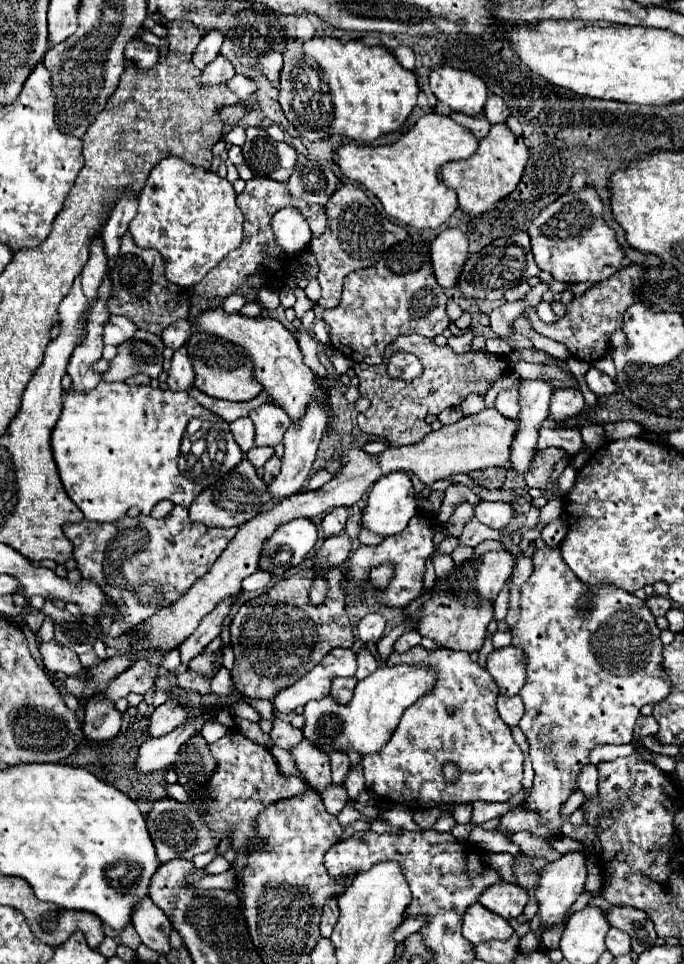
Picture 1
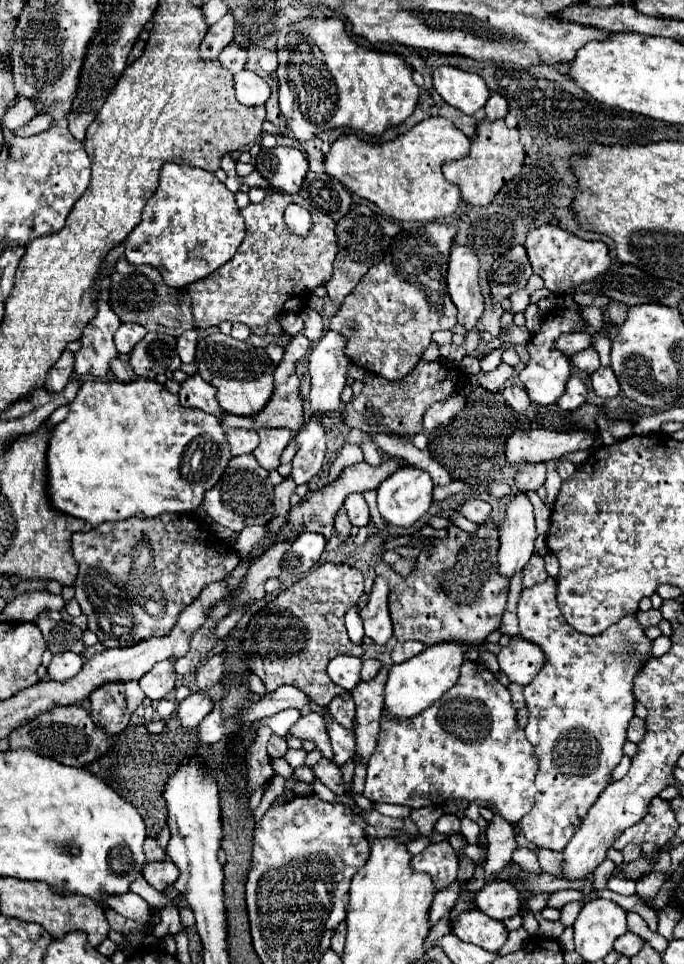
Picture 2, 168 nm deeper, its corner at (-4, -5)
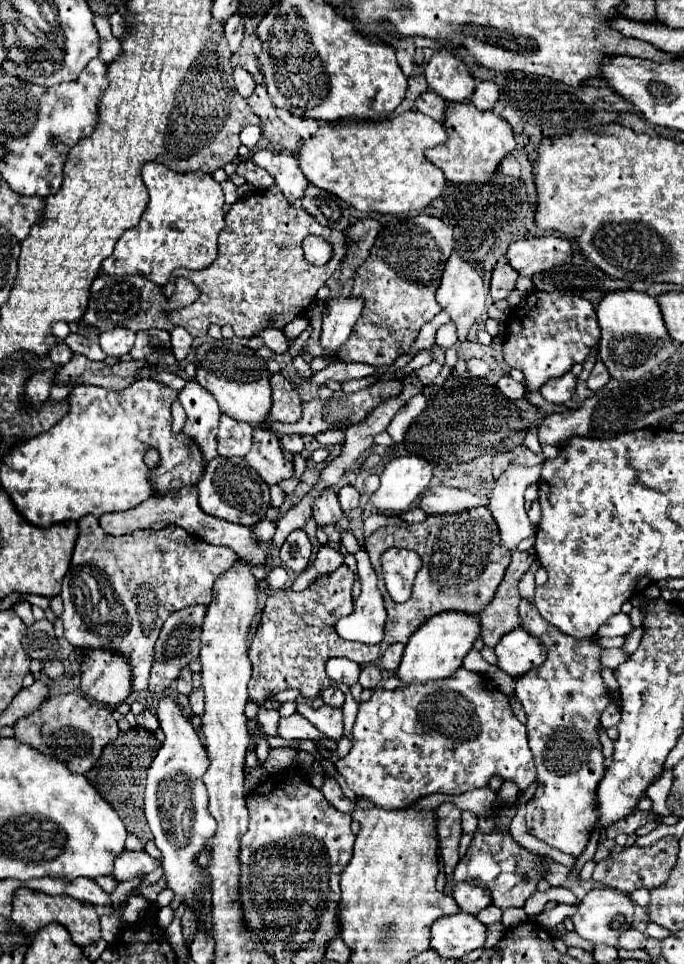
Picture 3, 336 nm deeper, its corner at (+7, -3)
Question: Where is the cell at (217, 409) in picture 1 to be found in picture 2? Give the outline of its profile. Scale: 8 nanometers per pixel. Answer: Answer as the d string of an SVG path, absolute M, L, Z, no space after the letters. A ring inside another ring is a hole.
M297 334L293 338L293 342L285 348L285 356L283 362L277 366L275 370L275 392L271 402L267 404L267 408L263 412L259 412L259 416L231 416L225 414L223 416L223 426L225 428L247 428L247 430L259 430L259 428L289 428L293 432L297 432L303 426L303 396L301 396L301 380L295 374L295 364L307 354L309 348L309 340L303 334Z

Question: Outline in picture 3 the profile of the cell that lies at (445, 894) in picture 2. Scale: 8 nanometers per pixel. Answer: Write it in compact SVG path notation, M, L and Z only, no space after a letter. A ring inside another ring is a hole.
M474 834L474 840L464 858L456 864L452 872L454 886L458 882L474 880L478 886L484 886L492 892L494 906L506 910L514 906L524 906L524 902L536 892L538 880L542 880L542 858L518 846L510 834Z

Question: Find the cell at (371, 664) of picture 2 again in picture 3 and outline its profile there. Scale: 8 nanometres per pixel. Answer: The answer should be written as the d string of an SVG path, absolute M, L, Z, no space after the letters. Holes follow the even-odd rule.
M368 664L368 666L360 668L360 680L358 682L364 688L376 688L380 684L380 680L382 680L382 674L374 664Z

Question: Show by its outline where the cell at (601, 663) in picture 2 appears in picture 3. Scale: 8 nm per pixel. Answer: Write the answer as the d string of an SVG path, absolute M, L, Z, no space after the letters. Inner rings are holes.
M522 598L518 612L522 628L548 650L548 658L540 668L516 680L516 696L526 712L528 742L538 770L536 792L526 802L526 830L548 846L578 856L598 822L598 812L594 810L596 786L606 770L602 746L598 744L600 714L610 702L610 692L602 680L600 658L604 648L598 636L574 640L568 634L560 634L550 622L540 618L532 600Z

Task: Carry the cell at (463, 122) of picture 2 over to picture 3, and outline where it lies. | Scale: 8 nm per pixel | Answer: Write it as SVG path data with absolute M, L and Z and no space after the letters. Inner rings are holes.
M424 92L416 100L416 108L418 108L418 112L434 118L436 122L444 122L444 118L446 118L446 102L440 96L436 96L434 92Z

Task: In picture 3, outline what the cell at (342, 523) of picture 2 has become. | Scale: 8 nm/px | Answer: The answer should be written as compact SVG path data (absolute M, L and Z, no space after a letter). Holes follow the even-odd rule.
M326 490L316 502L314 502L314 520L318 522L318 526L328 526L328 524L336 524L342 518L342 508L338 504L338 496L334 490Z

